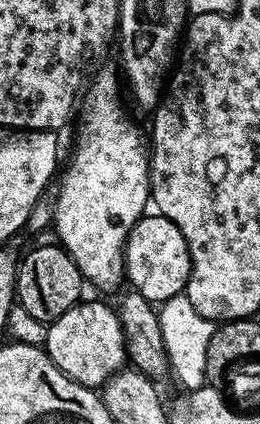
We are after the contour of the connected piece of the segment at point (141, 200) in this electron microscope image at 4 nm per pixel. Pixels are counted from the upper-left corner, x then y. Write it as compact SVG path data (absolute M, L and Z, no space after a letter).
M116 69L101 70L97 74L97 79L92 82L87 90L87 98L89 94L89 107L85 110L85 115L81 118L81 127L77 130L77 147L73 150L73 159L69 163L64 163L63 169L59 174L59 182L61 178L61 187L57 190L57 207L53 210L53 222L57 225L56 241L64 246L65 250L71 256L71 260L75 260L75 264L79 268L82 279L86 283L94 282L97 286L102 286L105 290L113 290L120 282L123 282L125 273L125 241L131 232L131 228L146 213L145 205L148 207L151 202L151 187L149 185L149 156L150 147L147 145L147 138L141 135L141 130L125 115L125 110L121 107L121 90L123 94L123 86L119 81L119 74Z

